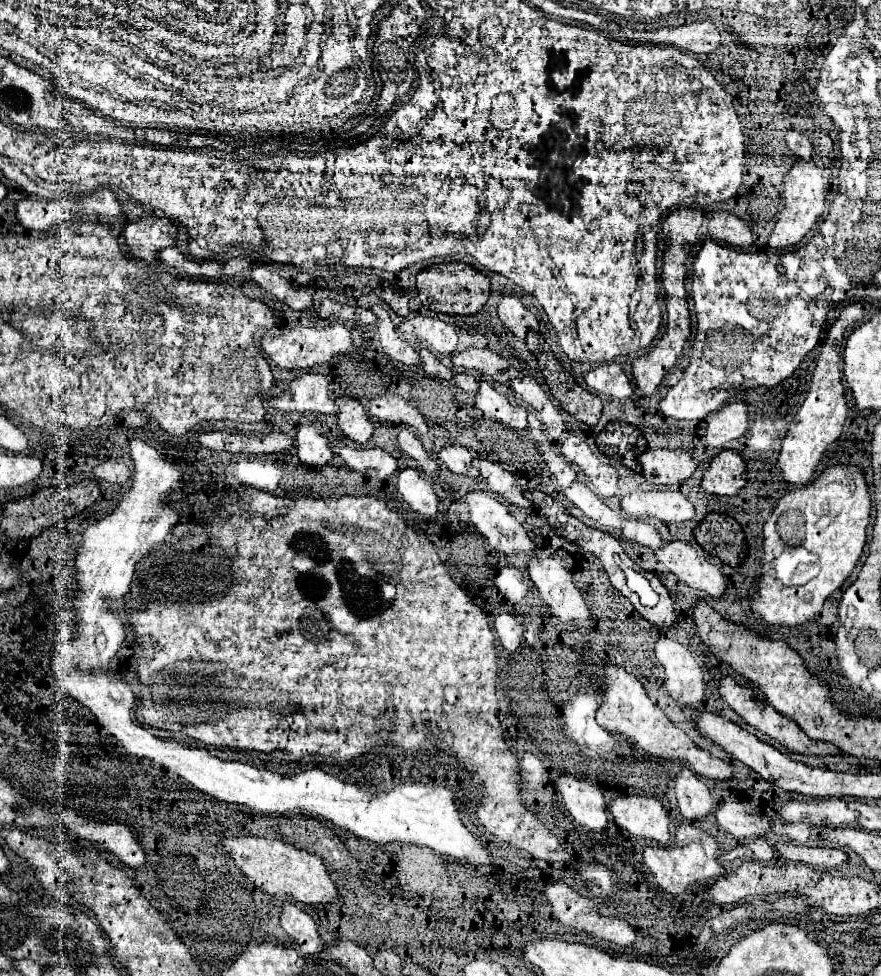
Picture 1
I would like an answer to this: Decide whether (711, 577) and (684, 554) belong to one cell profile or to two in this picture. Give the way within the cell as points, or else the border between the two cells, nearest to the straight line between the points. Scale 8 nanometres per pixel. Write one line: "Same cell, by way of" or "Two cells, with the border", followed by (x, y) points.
Same cell, by way of (703, 571)

